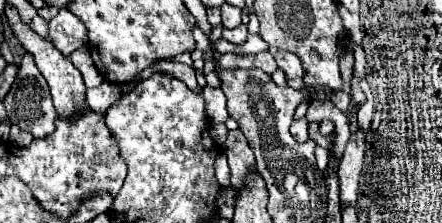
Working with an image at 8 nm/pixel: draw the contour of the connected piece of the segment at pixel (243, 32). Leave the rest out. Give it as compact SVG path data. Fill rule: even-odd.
M239 25L235 29L223 29L223 37L233 45L241 45L247 41L247 27Z

